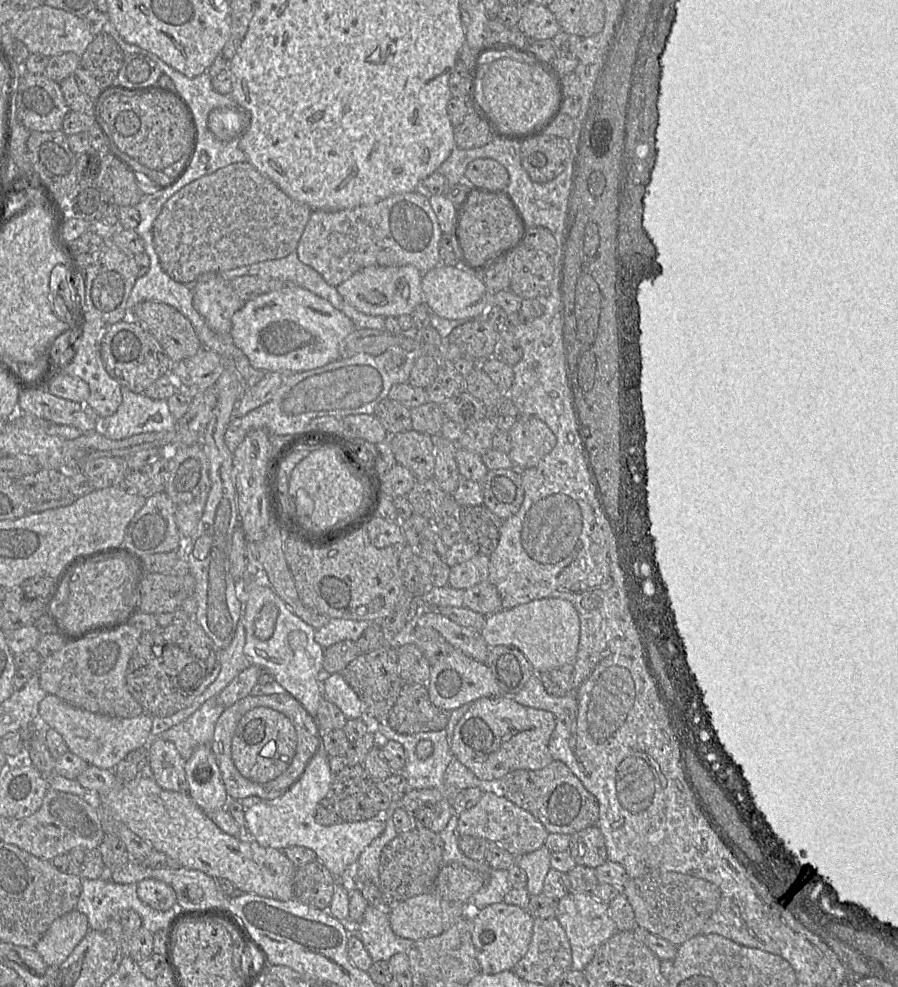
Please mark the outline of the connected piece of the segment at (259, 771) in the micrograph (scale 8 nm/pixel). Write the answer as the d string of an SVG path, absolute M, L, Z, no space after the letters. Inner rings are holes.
M256 707L243 715L232 738L232 761L251 782L264 784L279 777L290 766L297 748L297 735L290 720L267 707Z

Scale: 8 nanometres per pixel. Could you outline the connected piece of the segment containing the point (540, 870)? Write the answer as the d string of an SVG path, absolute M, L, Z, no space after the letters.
M542 846L517 859L517 865L527 876L526 889L531 896L536 896L543 892L545 878L551 869L551 853L546 846Z

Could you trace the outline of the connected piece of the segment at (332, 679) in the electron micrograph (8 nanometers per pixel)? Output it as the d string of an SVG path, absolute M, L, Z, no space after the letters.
M341 673L329 675L322 684L322 694L324 698L336 705L348 720L364 717L362 702Z

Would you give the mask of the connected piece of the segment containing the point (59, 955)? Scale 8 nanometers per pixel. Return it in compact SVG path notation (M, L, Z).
M72 910L51 924L34 950L41 955L48 967L59 967L89 930L87 916Z

